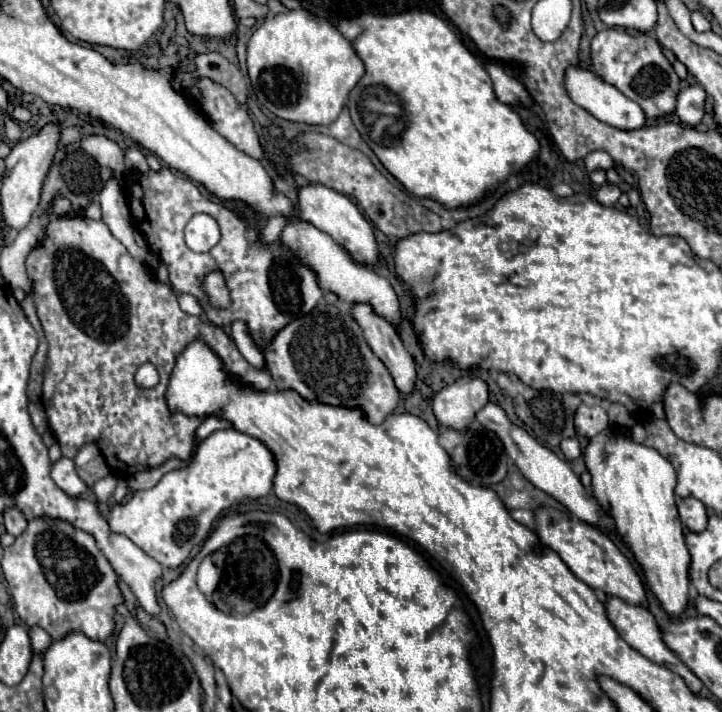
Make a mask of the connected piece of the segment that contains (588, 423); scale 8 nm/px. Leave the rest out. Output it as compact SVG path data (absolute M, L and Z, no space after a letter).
M581 404L575 412L575 430L579 436L595 436L599 432L603 432L609 426L609 418L607 412L599 406L585 406Z

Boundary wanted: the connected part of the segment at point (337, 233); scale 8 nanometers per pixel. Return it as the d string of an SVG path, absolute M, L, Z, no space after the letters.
M321 184L305 186L299 190L299 208L301 208L301 212L299 212L301 220L307 220L321 232L329 234L341 248L345 248L345 252L355 262L365 264L365 266L375 266L379 262L379 244L375 240L373 226L347 196L335 192L327 186L321 186Z

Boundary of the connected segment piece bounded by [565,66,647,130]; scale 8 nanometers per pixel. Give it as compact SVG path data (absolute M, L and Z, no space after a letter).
M571 66L567 70L565 82L567 82L567 92L573 98L573 102L579 104L581 108L585 108L587 112L591 112L597 120L601 120L613 128L619 128L619 130L637 130L637 128L645 126L647 118L645 118L645 112L641 110L641 106L635 104L633 100L629 100L627 96L623 96L617 88L611 88L611 84L599 80L599 76L593 74L591 70Z

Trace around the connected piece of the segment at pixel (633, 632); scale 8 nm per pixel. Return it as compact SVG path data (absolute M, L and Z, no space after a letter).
M609 598L609 600L605 602L605 606L607 606L607 616L609 616L609 620L611 620L613 626L619 630L619 634L625 638L625 642L631 644L631 648L635 648L637 652L641 652L643 656L647 656L651 662L661 664L661 666L665 666L667 670L671 670L671 672L683 676L683 680L687 682L687 686L689 686L695 694L699 694L699 690L703 688L701 680L675 656L675 652L671 652L671 650L663 644L663 640L661 640L661 630L659 630L659 626L657 626L653 614L651 614L647 608L643 608L643 606L631 606L631 604L627 604L627 602L619 600L619 598Z

